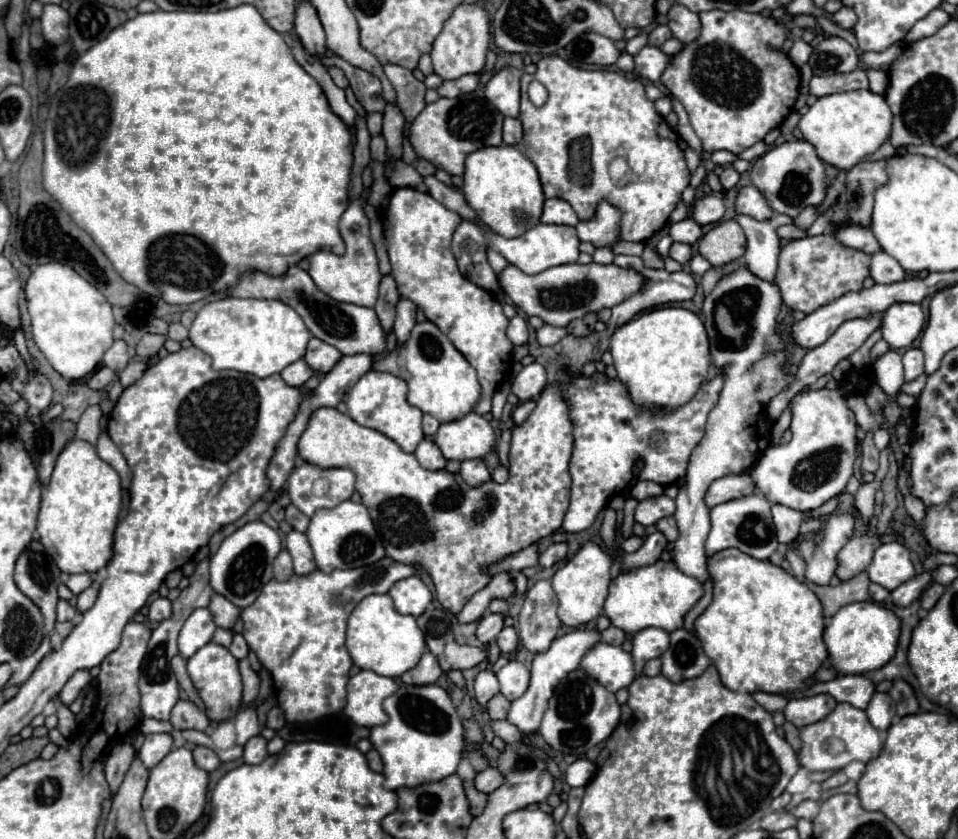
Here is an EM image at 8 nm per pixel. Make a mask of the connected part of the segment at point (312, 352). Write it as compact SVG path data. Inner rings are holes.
M312 337L312 339L308 341L308 349L306 349L304 361L306 361L314 371L328 373L328 371L338 363L340 357L342 357L342 353L340 353L336 347L328 345L328 343L324 343L324 341L316 339L316 337Z

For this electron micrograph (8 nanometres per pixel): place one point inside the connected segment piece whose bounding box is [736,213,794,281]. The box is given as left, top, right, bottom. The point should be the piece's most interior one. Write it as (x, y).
(763, 246)

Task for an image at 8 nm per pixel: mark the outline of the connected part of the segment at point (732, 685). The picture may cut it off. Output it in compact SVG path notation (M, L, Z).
M724 549L708 557L708 573L714 585L712 603L694 621L694 631L704 653L716 665L722 683L728 689L742 693L784 693L810 687L814 683L814 673L828 659L828 649L822 639L824 615L818 597L782 567L772 565L770 561L752 559L740 549Z

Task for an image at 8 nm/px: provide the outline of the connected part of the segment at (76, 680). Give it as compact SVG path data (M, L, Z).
M82 669L82 671L76 671L68 681L66 681L66 685L62 687L62 691L60 691L60 699L62 699L62 703L64 705L70 705L76 697L78 697L78 693L80 693L80 689L82 687L86 687L88 683L90 683L90 671L88 669Z

